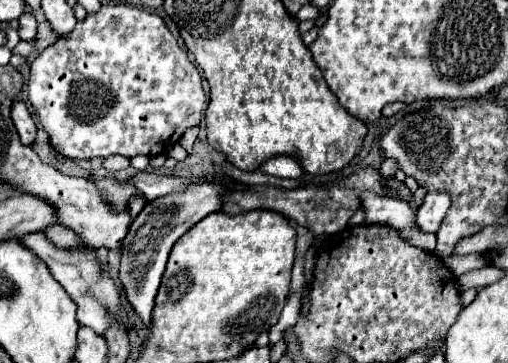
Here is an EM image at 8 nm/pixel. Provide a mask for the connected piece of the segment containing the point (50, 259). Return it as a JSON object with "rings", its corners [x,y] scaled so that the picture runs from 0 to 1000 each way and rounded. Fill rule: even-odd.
{"rings":[[[57,642],[57,647],[45,647],[41,653],[41,669],[49,680],[57,680],[69,702],[77,702],[96,747],[104,752],[104,763],[124,785],[124,796],[136,807],[136,818],[144,824],[144,835],[152,840],[152,884],[159,895],[171,895],[179,901],[183,912],[191,912],[195,923],[207,917],[207,906],[215,906],[215,873],[226,868],[226,873],[238,873],[246,901],[258,906],[258,890],[234,835],[234,807],[215,763],[213,747],[213,694],[215,689],[201,680],[187,686],[187,691],[120,691],[112,680],[104,680],[96,669],[96,658],[89,658],[89,642]],[[199,713],[199,725],[191,719]]]}

